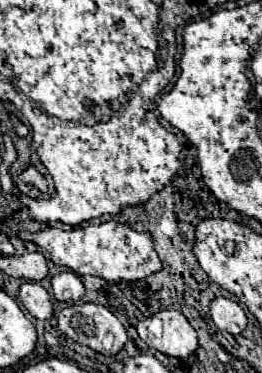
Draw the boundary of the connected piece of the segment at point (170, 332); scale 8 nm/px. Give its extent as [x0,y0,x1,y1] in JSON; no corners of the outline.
[138,311,198,357]

